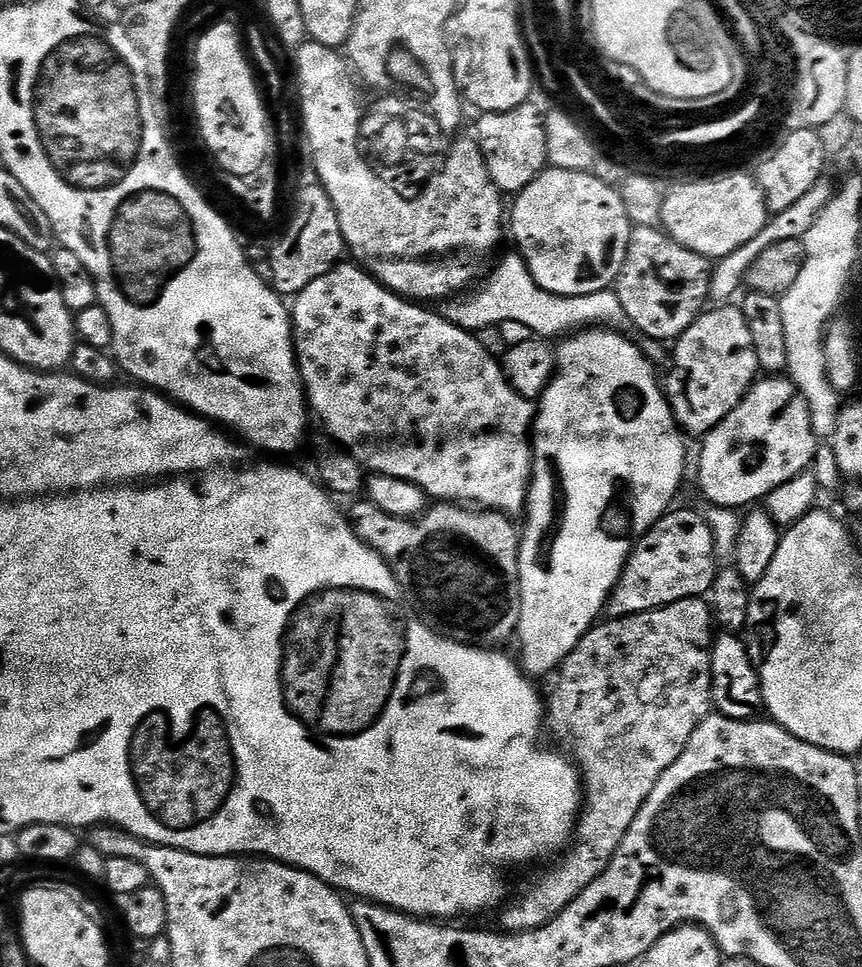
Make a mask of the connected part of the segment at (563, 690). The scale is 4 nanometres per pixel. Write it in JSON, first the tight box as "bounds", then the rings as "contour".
{"bounds":[499,599,714,933],"contour":[[[707,599],[683,600],[682,602],[674,602],[665,608],[650,610],[642,614],[623,616],[617,620],[605,619],[603,622],[597,623],[595,628],[589,630],[582,638],[582,642],[578,642],[578,646],[574,646],[572,653],[564,659],[563,664],[558,669],[558,675],[555,677],[555,679],[557,678],[556,689],[553,690],[552,697],[549,695],[546,700],[546,728],[549,733],[553,732],[560,739],[561,745],[559,744],[559,747],[571,757],[576,767],[579,768],[584,790],[584,803],[580,819],[576,825],[575,837],[567,851],[555,863],[548,866],[553,866],[553,868],[546,869],[512,905],[509,903],[499,913],[499,915],[501,914],[499,927],[505,933],[529,932],[535,928],[546,926],[546,922],[550,922],[559,912],[566,910],[566,906],[570,906],[570,902],[574,902],[574,898],[578,898],[578,894],[582,894],[582,890],[586,890],[586,886],[590,886],[590,882],[597,880],[610,866],[622,838],[626,838],[630,826],[634,826],[634,818],[638,818],[638,810],[642,810],[642,806],[650,798],[654,786],[658,786],[662,774],[666,774],[666,770],[670,770],[670,766],[674,766],[674,762],[678,762],[678,758],[682,758],[694,730],[698,730],[700,723],[713,711],[712,645],[714,643],[714,631],[712,632],[712,628],[714,629],[714,617]]]}

